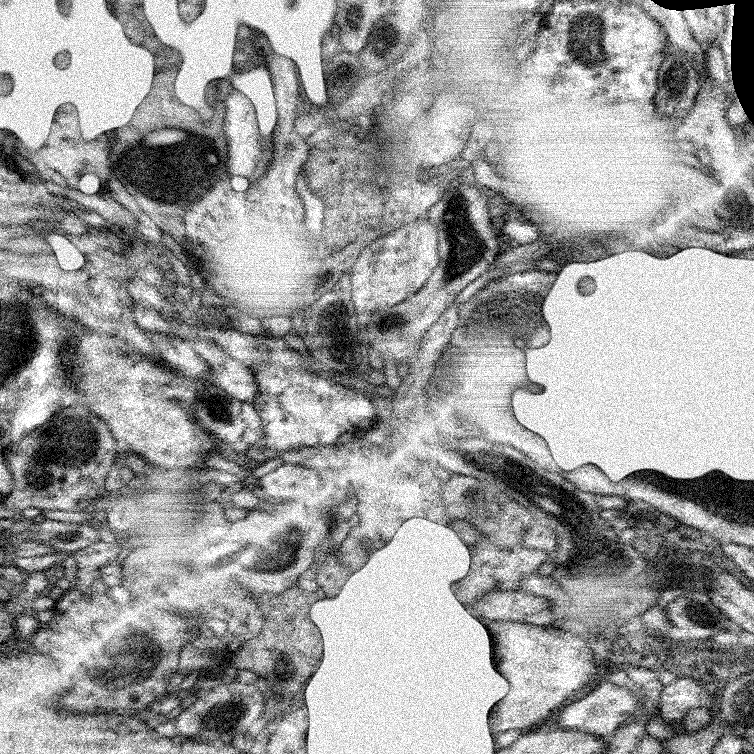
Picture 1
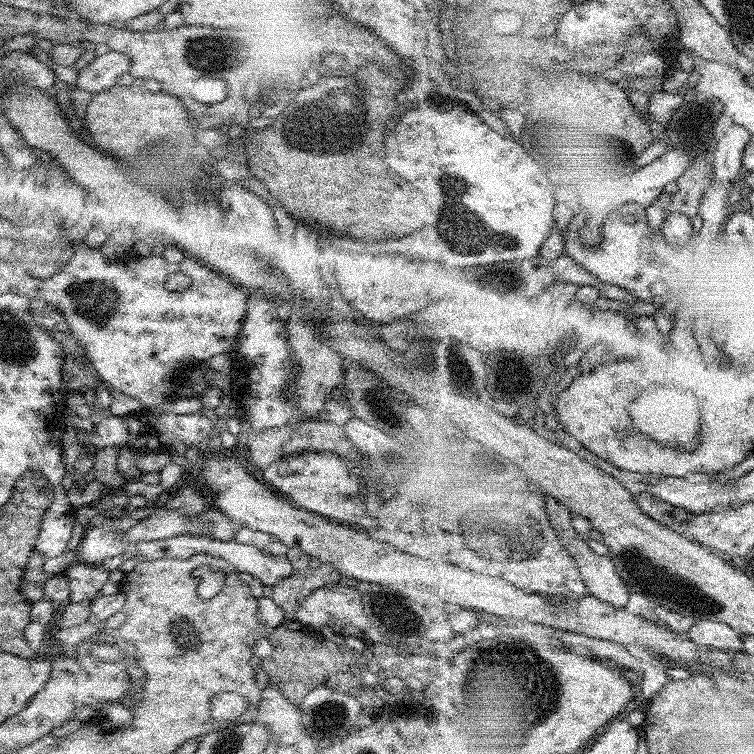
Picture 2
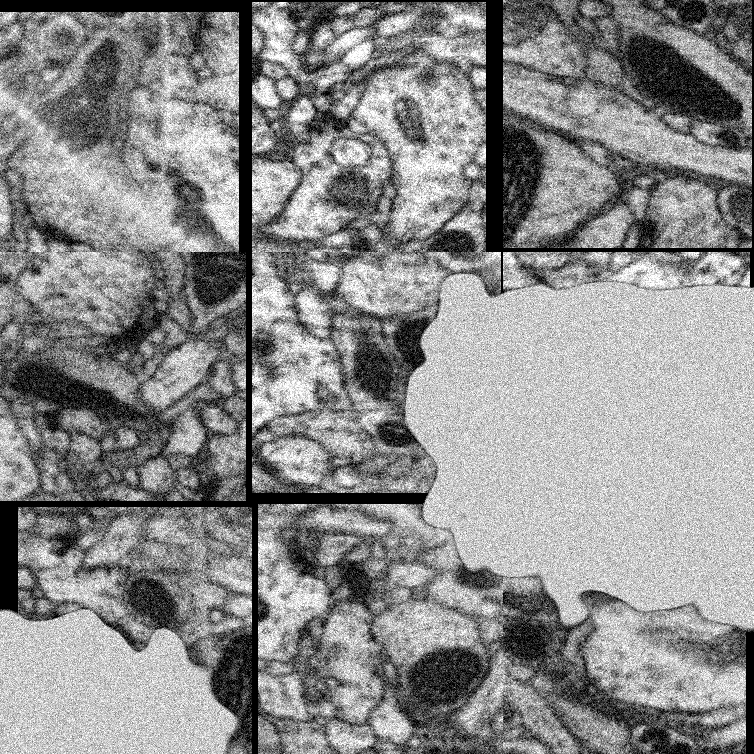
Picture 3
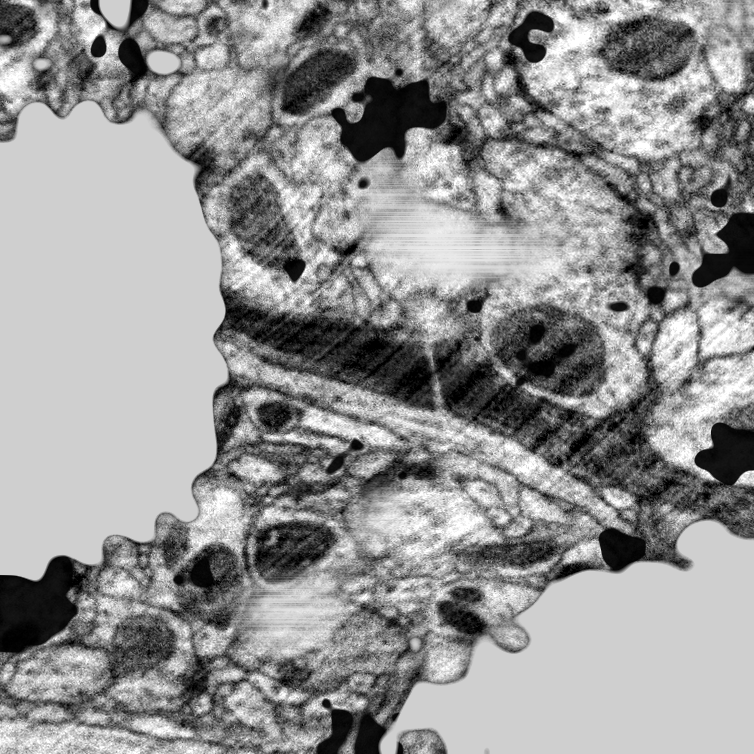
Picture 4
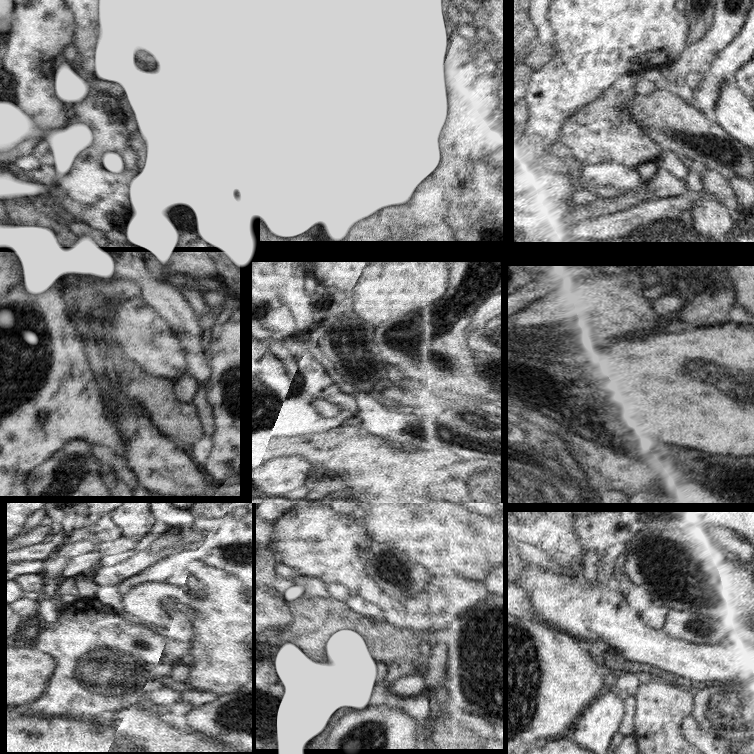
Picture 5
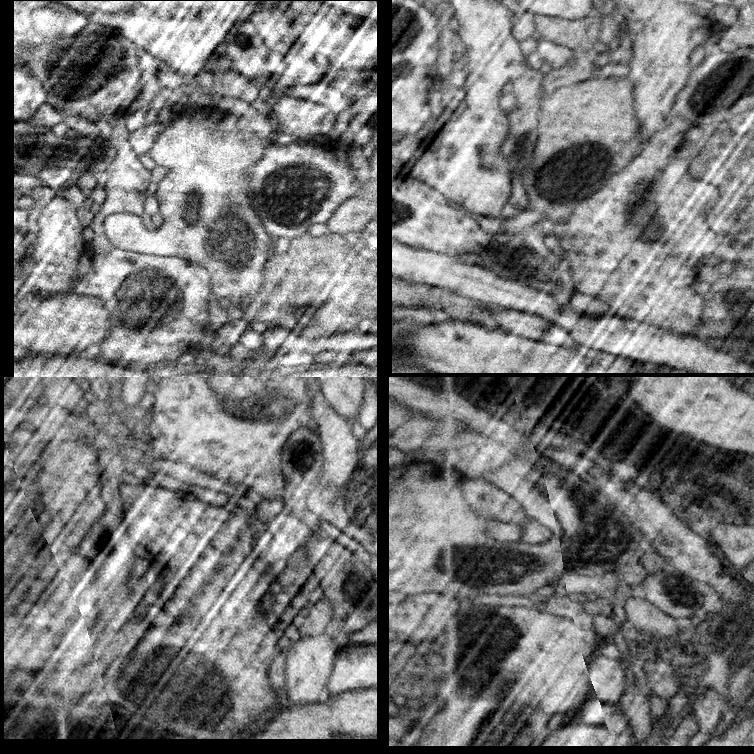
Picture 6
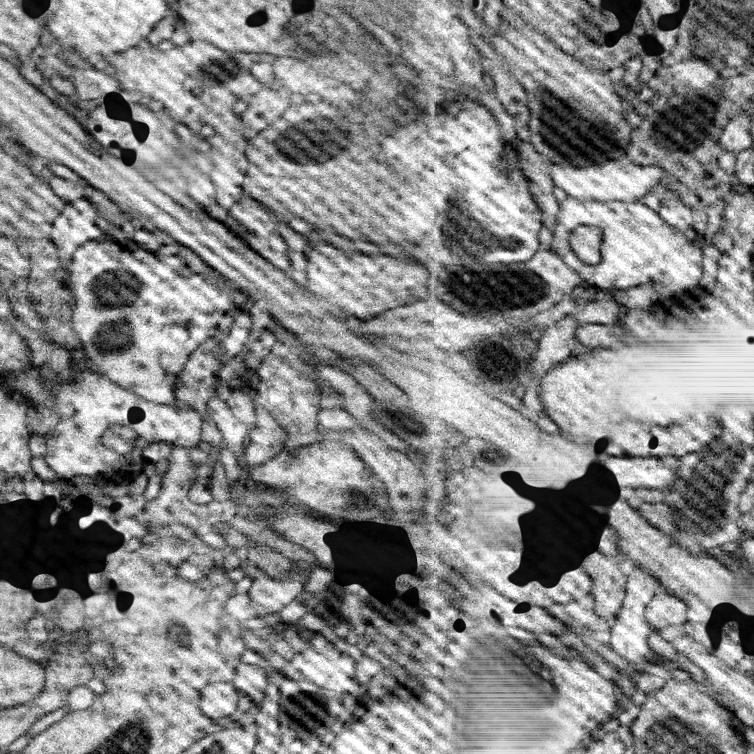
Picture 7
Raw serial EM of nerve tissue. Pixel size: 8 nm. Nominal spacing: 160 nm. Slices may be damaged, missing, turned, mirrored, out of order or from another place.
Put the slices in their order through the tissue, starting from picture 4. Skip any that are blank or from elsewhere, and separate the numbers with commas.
4, 6, 1, 5, 3, 2, 7

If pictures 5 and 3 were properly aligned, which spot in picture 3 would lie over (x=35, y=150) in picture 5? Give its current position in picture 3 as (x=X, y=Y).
(x=291, y=644)

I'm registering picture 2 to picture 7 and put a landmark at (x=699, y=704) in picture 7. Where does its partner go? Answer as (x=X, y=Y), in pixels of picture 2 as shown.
(x=716, y=703)

